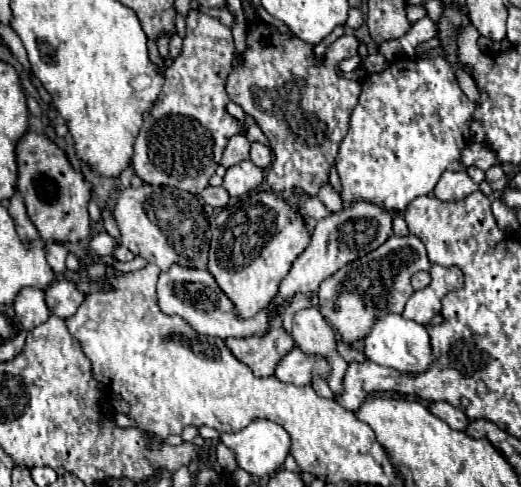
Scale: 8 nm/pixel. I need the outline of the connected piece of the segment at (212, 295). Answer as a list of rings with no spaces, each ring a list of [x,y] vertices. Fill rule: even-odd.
[[[170,268],[168,272],[160,274],[158,280],[158,304],[162,312],[166,314],[178,314],[182,316],[196,332],[202,332],[204,336],[216,336],[216,338],[248,338],[254,334],[262,334],[270,320],[278,316],[278,306],[268,306],[260,310],[254,318],[240,318],[236,314],[234,304],[216,284],[214,276],[208,270],[196,270],[196,268]]]

